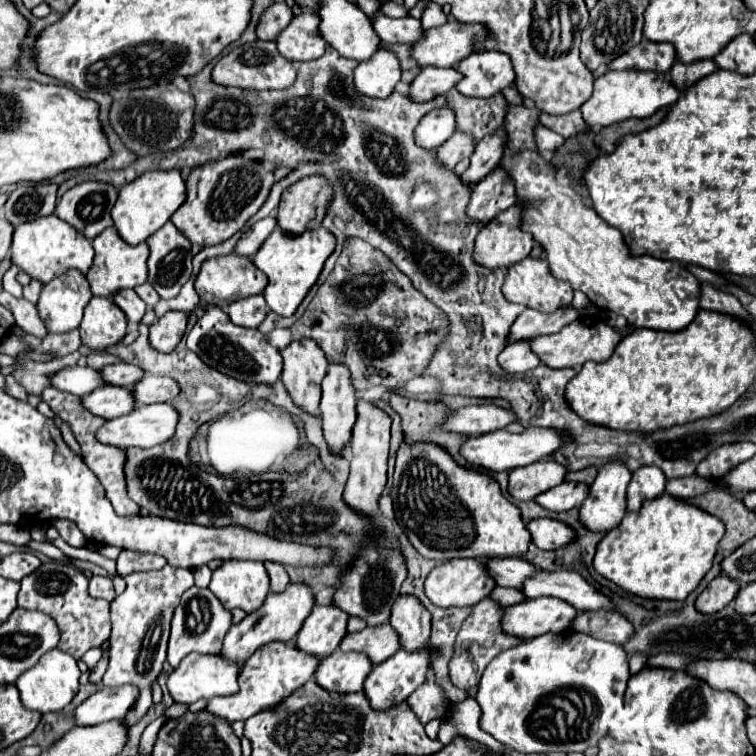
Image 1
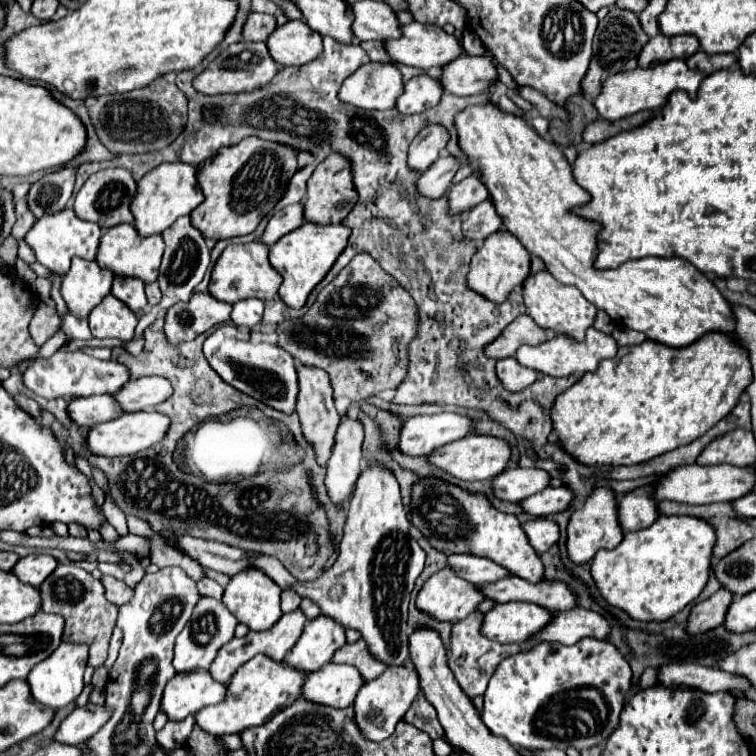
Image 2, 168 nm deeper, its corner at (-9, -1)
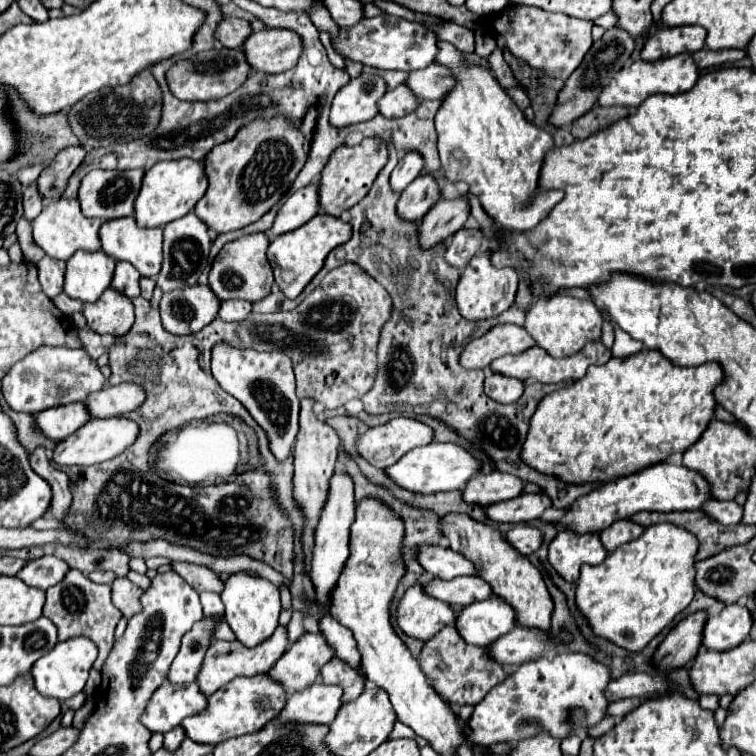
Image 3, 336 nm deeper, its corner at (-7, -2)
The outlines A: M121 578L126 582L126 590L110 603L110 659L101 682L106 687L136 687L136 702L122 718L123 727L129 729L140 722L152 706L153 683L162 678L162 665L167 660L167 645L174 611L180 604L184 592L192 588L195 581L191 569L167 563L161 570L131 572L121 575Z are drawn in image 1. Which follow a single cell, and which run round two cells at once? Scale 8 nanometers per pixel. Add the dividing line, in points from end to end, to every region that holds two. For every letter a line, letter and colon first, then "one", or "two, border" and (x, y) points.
A: one

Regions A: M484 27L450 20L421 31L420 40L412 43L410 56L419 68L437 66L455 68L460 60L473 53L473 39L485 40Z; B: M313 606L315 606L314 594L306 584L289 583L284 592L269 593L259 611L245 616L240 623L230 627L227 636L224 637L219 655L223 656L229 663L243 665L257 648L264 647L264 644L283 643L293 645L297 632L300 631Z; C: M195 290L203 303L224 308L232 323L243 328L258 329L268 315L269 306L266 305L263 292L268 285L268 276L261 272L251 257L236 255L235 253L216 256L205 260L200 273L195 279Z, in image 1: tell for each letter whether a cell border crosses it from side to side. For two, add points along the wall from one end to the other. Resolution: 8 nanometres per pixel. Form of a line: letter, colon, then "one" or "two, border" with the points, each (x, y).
A: one
B: one
C: two, border (262, 294), (257, 293), (246, 297), (239, 297), (228, 302), (223, 307)

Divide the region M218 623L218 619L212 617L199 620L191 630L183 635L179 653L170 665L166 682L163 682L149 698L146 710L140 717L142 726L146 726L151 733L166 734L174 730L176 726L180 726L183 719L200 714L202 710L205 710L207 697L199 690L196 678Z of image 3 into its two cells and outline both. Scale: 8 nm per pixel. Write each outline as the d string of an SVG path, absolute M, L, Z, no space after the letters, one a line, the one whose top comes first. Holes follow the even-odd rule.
M212 617L199 620L183 635L179 653L170 665L166 681L176 685L188 685L196 681L218 623L218 619Z
M166 681L155 690L147 701L146 710L143 711L140 722L151 733L166 734L166 732L174 730L176 726L180 726L183 719L200 714L206 706L207 697L199 690L197 681L188 685L176 685Z

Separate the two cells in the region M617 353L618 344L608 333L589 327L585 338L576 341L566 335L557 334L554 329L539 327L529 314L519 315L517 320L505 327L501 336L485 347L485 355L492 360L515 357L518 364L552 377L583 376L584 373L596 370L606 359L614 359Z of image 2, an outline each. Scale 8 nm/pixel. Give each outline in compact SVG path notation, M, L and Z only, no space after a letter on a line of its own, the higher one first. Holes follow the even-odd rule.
M529 314L519 315L517 320L505 327L501 336L485 347L485 355L492 360L514 357L522 345L540 345L556 336L554 329L539 327Z
M589 327L582 341L576 341L566 335L557 334L554 339L540 345L522 345L515 353L518 364L536 370L552 377L566 377L569 375L583 376L593 372L601 362L614 359L618 353L618 344L612 335Z

